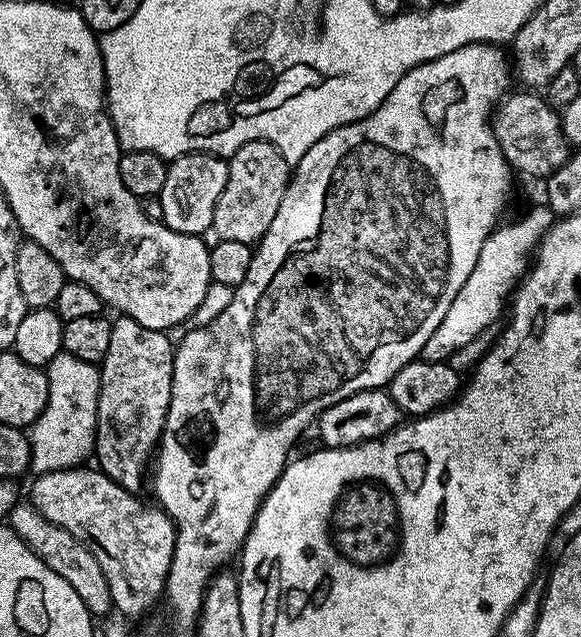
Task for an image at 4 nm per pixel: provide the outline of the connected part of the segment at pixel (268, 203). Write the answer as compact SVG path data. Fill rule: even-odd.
M252 140L228 157L227 186L215 202L215 218L212 231L222 240L256 245L267 234L275 214L285 197L291 179L291 166L283 154L271 142Z

